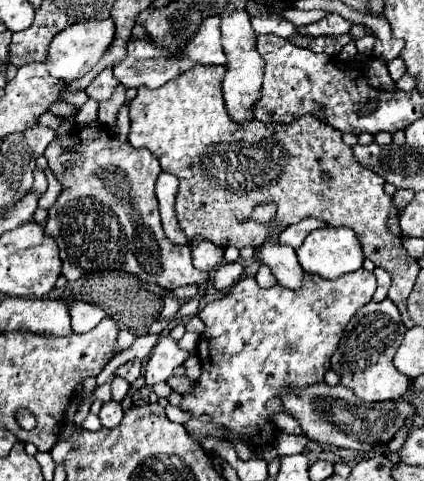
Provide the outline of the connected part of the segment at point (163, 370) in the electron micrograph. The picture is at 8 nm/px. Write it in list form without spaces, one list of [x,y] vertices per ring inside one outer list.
[[[169,335],[161,337],[161,341],[153,347],[153,351],[149,355],[149,363],[145,369],[145,383],[155,385],[161,381],[167,381],[169,375],[173,373],[173,369],[183,365],[183,361],[191,355],[195,355],[195,351],[189,353],[189,351],[179,349],[177,341],[173,341]]]

